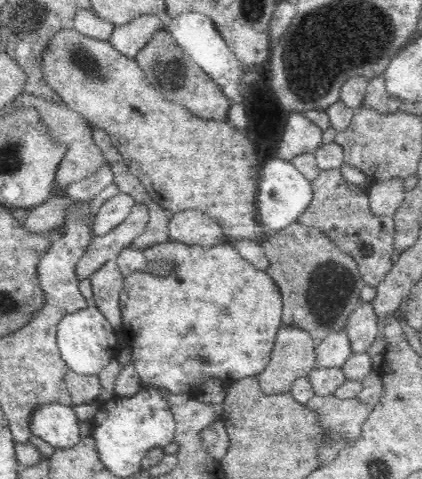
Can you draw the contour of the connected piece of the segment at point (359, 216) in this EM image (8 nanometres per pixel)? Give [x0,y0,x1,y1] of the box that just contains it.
[297,170,394,287]

